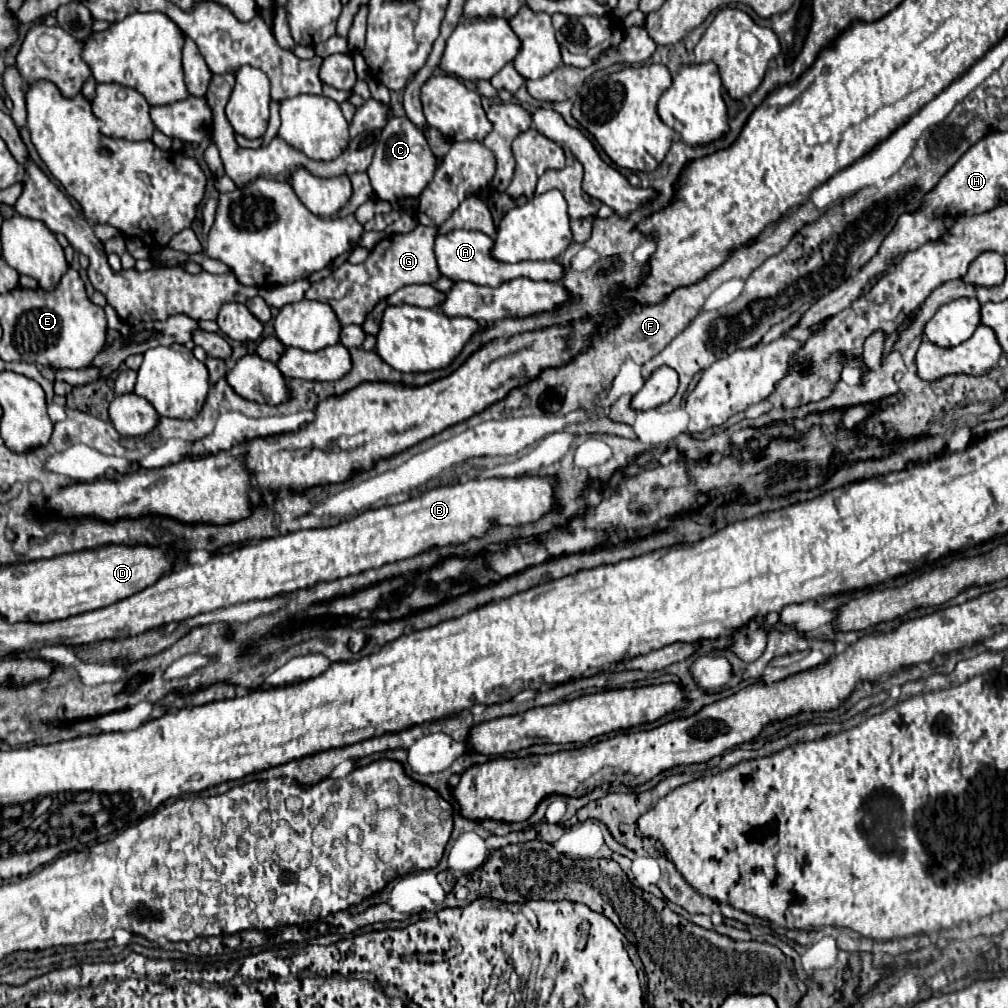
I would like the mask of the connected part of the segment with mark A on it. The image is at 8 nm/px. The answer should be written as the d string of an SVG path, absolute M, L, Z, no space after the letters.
M451 230L447 234L439 234L435 240L435 258L441 276L451 278L453 282L457 280L469 280L473 284L489 284L489 286L499 286L505 280L513 278L531 278L531 280L547 280L547 282L557 282L563 274L563 266L559 266L555 260L551 262L517 262L517 264L503 264L491 258L489 250L493 246L493 240L485 236L483 232L473 232L473 230Z

